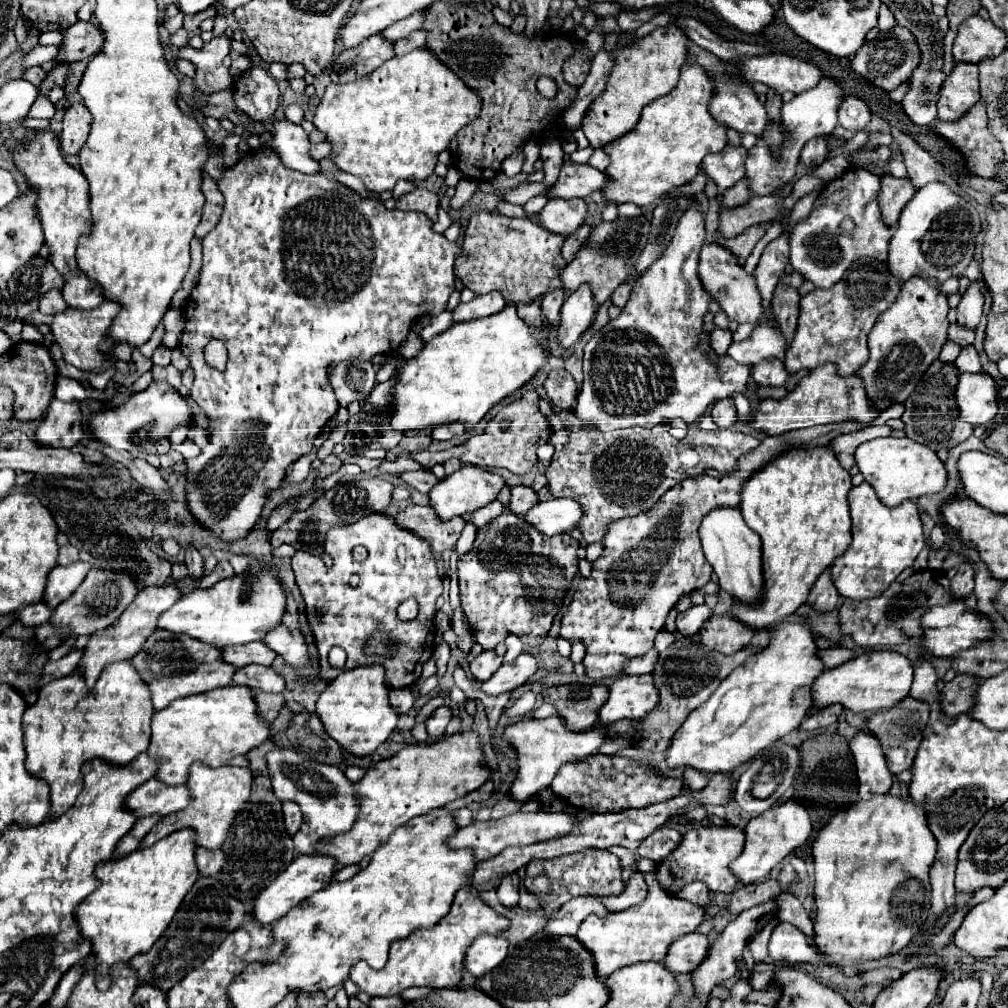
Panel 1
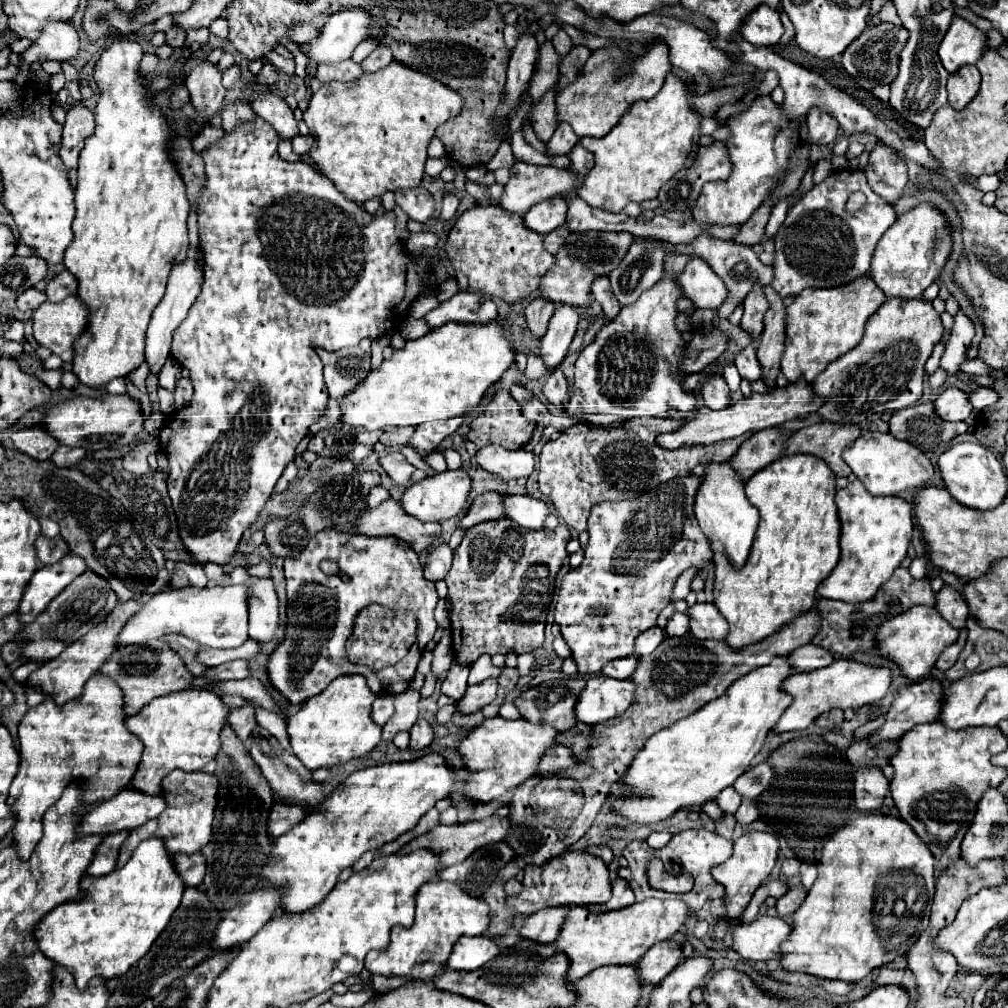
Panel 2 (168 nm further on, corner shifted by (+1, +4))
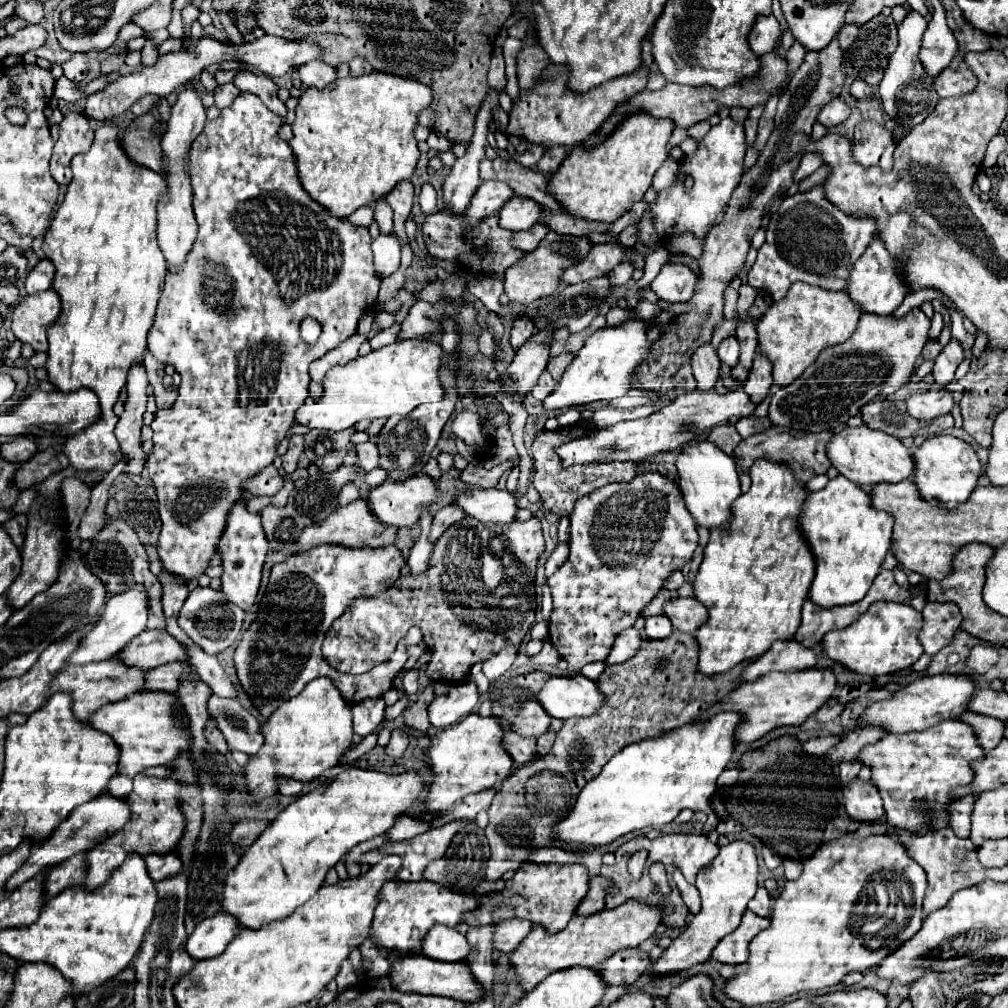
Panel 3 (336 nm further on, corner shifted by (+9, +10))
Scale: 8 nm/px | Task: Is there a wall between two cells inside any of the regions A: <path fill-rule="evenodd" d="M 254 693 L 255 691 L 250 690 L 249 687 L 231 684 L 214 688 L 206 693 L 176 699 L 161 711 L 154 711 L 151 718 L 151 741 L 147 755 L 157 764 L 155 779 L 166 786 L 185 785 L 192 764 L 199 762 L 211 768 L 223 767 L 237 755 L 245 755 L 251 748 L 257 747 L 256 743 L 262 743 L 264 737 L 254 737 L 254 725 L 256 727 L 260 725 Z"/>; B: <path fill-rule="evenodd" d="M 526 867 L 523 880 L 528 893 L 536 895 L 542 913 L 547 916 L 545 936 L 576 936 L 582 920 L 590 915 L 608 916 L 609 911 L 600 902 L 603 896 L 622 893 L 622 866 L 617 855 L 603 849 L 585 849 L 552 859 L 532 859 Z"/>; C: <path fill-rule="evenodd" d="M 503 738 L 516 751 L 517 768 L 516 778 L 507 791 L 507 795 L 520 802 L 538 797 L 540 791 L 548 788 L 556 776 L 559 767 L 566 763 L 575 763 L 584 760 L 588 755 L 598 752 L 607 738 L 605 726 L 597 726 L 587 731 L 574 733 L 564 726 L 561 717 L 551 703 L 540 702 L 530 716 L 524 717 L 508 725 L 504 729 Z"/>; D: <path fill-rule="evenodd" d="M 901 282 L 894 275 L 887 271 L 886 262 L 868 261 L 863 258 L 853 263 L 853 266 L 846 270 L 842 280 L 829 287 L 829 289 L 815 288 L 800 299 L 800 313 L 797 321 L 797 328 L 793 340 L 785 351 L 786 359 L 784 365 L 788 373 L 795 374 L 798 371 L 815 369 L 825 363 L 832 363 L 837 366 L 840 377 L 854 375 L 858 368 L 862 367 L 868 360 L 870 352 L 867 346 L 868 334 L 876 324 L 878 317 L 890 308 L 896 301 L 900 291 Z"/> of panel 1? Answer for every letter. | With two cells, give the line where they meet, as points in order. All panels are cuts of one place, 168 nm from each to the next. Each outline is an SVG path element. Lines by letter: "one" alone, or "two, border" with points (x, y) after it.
A: one
B: two, border (600, 897), (581, 895), (570, 898), (547, 916)
C: two, border (530, 716), (534, 718), (557, 716)
D: one

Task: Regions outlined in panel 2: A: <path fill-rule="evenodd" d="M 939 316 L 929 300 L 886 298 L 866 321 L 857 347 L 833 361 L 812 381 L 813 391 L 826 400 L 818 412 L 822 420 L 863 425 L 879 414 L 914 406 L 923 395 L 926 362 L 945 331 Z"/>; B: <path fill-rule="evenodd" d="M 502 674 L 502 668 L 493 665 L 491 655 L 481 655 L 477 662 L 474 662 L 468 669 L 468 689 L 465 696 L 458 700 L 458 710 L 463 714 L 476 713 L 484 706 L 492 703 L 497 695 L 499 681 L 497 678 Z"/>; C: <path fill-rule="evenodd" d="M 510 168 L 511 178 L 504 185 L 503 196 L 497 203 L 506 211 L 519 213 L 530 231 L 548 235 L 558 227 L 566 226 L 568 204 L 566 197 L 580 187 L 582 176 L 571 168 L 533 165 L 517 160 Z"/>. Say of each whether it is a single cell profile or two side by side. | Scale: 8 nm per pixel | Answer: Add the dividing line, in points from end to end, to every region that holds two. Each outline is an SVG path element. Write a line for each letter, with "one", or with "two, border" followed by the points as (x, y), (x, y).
A: one
B: two, border (496, 679), (494, 677), (485, 678), (468, 686)
C: two, border (565, 197), (563, 195), (554, 195), (540, 200), (534, 203), (522, 215)

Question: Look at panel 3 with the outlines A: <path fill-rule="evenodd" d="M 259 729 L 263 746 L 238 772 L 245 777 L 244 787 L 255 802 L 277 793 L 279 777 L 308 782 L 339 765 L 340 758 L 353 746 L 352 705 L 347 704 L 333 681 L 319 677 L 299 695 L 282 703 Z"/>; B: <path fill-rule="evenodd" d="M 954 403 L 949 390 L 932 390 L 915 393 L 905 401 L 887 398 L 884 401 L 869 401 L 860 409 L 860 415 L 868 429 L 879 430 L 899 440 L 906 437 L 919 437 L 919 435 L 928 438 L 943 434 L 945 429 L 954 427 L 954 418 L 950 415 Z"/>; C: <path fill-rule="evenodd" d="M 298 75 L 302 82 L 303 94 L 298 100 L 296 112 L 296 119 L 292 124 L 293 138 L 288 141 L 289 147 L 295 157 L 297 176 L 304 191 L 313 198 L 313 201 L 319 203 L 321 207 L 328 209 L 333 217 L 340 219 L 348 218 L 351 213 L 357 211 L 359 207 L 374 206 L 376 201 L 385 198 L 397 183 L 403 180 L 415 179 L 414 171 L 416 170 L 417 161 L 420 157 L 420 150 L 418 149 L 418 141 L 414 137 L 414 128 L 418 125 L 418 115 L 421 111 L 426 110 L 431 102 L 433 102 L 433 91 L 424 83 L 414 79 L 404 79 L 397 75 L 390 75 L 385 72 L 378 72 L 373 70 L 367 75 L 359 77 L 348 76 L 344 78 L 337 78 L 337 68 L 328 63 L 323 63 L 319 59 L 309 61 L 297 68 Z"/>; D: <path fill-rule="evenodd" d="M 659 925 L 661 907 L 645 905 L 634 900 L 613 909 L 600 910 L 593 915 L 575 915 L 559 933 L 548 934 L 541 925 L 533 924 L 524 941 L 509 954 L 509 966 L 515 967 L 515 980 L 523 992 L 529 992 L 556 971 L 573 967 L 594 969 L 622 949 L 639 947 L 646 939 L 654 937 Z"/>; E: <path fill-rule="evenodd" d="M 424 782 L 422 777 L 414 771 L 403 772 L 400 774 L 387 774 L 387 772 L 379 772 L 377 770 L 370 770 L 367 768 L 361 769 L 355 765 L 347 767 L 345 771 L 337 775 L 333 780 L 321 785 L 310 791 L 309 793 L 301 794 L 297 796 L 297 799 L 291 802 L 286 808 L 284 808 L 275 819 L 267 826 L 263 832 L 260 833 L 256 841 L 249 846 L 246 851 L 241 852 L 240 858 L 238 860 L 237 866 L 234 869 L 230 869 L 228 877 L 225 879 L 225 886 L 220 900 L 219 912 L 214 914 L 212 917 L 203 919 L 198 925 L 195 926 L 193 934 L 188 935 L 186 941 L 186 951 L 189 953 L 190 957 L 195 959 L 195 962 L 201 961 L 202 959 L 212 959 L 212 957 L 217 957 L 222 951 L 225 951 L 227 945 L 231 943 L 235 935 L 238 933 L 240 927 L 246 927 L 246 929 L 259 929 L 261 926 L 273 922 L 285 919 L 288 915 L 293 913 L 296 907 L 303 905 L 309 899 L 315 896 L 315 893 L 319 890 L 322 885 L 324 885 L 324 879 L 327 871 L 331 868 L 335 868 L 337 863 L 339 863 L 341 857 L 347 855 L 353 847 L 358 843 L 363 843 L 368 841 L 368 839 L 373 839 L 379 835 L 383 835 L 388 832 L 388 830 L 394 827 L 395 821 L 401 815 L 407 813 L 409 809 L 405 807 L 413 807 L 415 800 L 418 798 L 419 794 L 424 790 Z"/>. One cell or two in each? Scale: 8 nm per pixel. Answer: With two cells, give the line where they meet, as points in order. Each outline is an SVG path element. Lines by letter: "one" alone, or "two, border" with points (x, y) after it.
A: one
B: two, border (904, 401), (905, 411), (915, 418), (928, 420), (940, 414), (949, 414)
C: two, border (337, 78), (321, 88), (315, 86), (303, 87)
D: one
E: two, border (219, 911), (228, 913), (240, 926)

